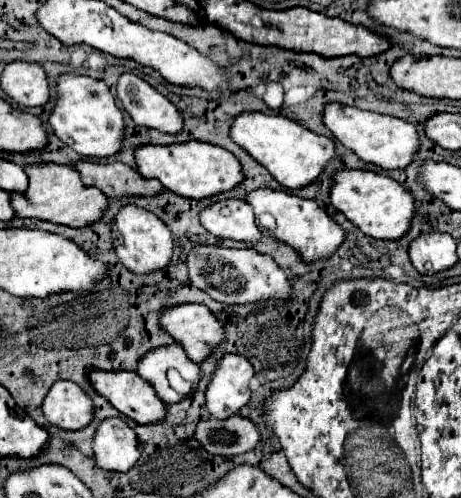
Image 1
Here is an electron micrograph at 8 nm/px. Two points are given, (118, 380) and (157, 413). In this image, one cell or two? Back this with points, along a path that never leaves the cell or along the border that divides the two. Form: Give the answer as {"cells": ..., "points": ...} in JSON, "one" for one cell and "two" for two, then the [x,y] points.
{"cells":"one","points":[[135,401]]}

